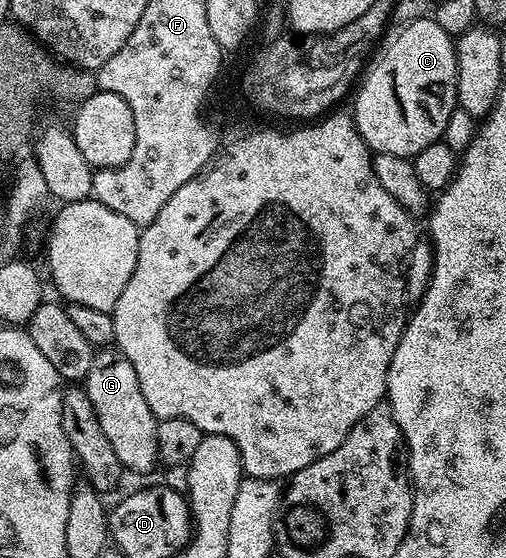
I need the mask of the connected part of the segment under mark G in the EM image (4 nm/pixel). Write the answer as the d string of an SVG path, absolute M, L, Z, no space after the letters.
M111 346L96 351L85 387L89 402L93 402L93 410L97 413L97 422L101 422L101 430L105 438L109 438L109 446L113 446L113 454L117 454L124 469L128 473L153 471L155 464L160 463L157 450L159 421L153 410L149 410L145 394L141 394L141 382L137 382L137 370L133 370L129 358Z

